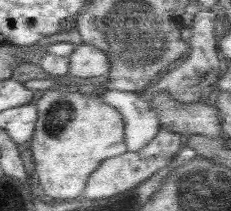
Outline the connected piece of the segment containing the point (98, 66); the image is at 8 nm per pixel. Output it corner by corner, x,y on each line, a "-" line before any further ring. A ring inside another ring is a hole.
89,44
76,46
69,55
69,72
71,76
78,78
94,78
111,72
110,60
102,50

